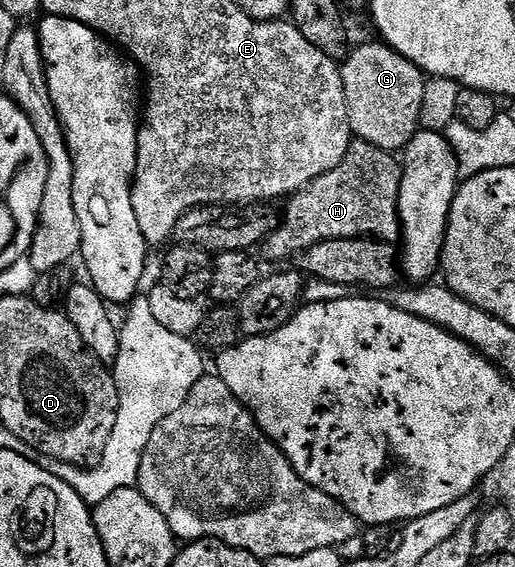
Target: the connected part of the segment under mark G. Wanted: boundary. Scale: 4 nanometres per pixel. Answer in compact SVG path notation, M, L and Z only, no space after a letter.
M375 41L358 47L348 59L343 59L340 66L348 123L359 141L369 142L389 152L400 152L419 127L426 75L410 60L384 45L383 41Z

